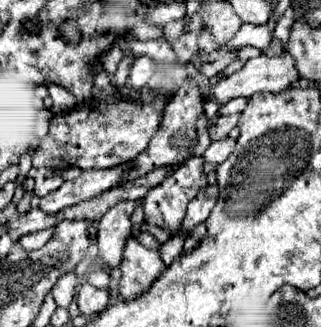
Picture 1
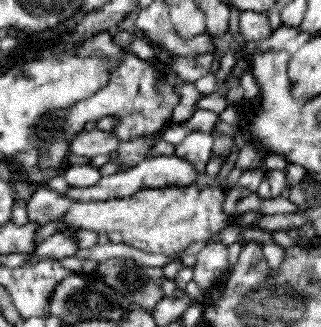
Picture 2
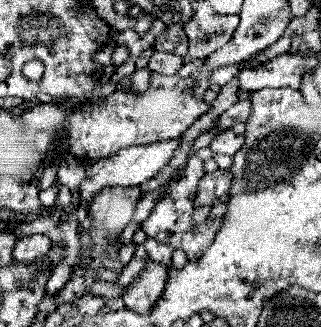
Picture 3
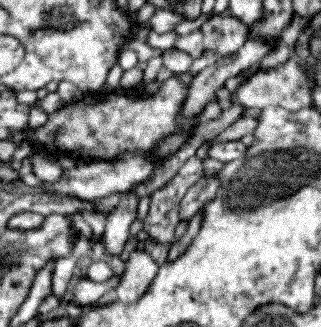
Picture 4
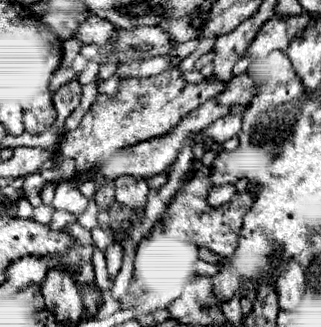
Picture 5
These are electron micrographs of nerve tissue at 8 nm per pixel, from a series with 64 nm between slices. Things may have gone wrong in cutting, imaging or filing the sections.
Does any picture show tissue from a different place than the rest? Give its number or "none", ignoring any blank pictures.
none

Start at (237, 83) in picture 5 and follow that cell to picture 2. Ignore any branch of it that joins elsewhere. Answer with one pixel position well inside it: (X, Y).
(46, 206)

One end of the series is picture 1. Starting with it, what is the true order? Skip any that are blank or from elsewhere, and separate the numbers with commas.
1, 4, 3, 5, 2

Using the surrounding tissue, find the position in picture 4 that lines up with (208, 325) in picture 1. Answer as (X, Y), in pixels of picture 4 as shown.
(193, 324)

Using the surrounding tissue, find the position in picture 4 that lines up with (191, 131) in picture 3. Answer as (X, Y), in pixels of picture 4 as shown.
(198, 135)

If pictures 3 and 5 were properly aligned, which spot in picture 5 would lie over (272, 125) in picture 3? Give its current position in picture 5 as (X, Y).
(263, 100)

